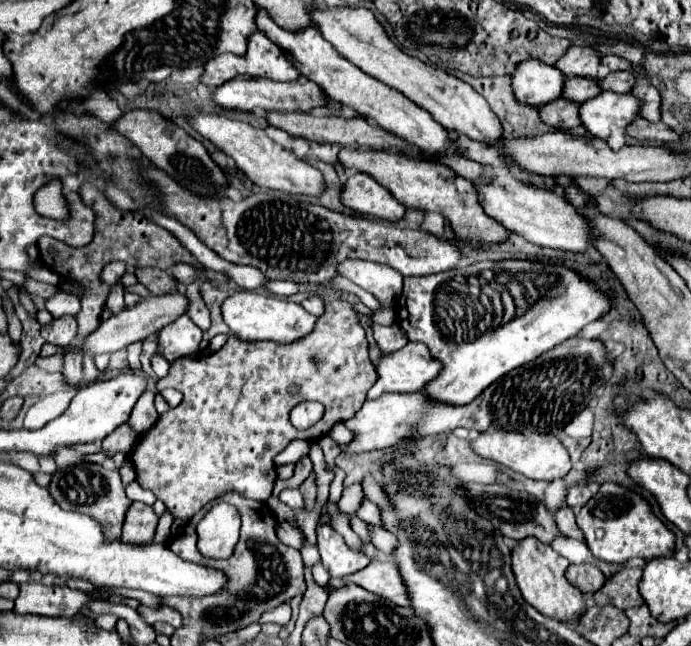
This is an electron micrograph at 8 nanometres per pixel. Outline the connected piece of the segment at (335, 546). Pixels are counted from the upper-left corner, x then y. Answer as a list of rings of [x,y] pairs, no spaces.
[[[317,524],[317,546],[323,568],[331,574],[331,578],[349,576],[369,564],[369,558],[363,552],[353,552],[327,524]]]

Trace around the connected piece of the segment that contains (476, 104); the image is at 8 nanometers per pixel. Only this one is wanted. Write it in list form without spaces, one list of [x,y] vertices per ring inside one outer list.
[[[315,8],[311,10],[311,20],[315,20],[321,36],[329,44],[333,44],[333,48],[341,56],[345,56],[349,62],[353,62],[373,78],[381,80],[383,84],[405,94],[417,106],[425,108],[447,130],[453,130],[487,146],[497,146],[501,142],[503,126],[495,112],[491,112],[487,100],[483,100],[483,96],[479,96],[469,84],[447,74],[445,70],[431,68],[419,58],[411,58],[409,54],[401,52],[391,42],[391,38],[369,8]]]

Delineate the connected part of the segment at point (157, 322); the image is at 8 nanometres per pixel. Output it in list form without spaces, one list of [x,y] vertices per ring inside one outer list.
[[[173,292],[173,294],[165,294],[165,296],[141,298],[133,308],[125,308],[123,312],[119,312],[119,314],[111,316],[109,320],[101,322],[99,328],[95,328],[95,332],[87,334],[87,340],[83,340],[83,344],[79,348],[81,348],[81,352],[87,352],[89,356],[113,354],[117,350],[127,348],[133,342],[139,342],[139,340],[145,340],[151,334],[157,334],[163,326],[173,322],[185,310],[187,310],[187,298],[181,292]]]

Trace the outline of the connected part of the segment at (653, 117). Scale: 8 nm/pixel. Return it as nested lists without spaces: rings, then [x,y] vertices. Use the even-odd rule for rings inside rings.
[[[639,80],[637,84],[635,84],[635,88],[633,88],[633,94],[639,94],[639,98],[641,98],[641,102],[643,102],[643,118],[647,118],[649,122],[657,122],[657,120],[661,120],[661,94],[659,94],[659,90],[653,86],[653,84],[649,84],[649,82],[643,82],[643,80]]]

